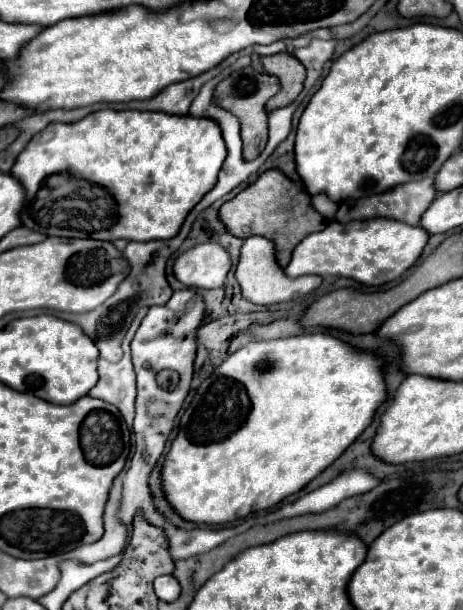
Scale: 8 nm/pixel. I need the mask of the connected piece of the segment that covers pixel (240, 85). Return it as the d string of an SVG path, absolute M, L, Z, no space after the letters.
M251 66L243 68L241 72L233 72L225 80L221 80L215 88L215 102L227 110L231 110L241 122L241 138L243 138L243 158L253 160L257 158L265 144L267 144L267 110L265 102L279 92L277 76L259 74Z

